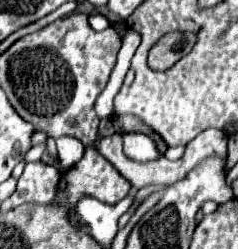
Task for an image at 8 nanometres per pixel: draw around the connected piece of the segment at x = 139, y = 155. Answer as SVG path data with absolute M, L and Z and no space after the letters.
M123 133L123 151L127 153L129 159L139 163L153 161L159 155L155 143L141 133Z

